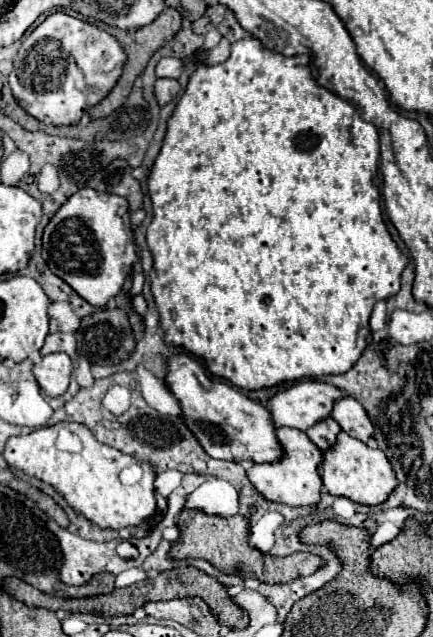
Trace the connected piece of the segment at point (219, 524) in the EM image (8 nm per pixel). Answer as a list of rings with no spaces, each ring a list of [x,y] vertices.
[[[183,510],[177,518],[177,528],[179,528],[179,540],[171,546],[169,558],[173,560],[183,560],[183,558],[203,558],[211,562],[217,570],[225,574],[237,574],[241,572],[243,576],[251,576],[265,584],[287,584],[293,582],[295,578],[309,576],[313,574],[323,560],[315,554],[307,552],[295,552],[285,558],[269,558],[261,554],[259,550],[251,548],[247,544],[249,538],[249,522],[245,516],[231,516],[231,518],[221,518],[221,516],[209,516],[199,510]]]

